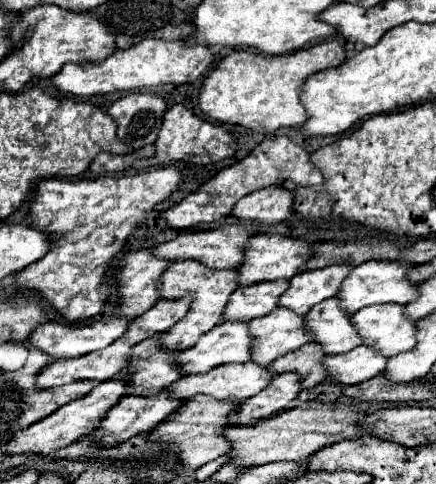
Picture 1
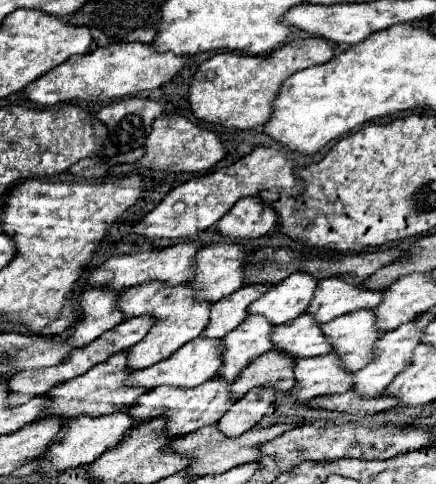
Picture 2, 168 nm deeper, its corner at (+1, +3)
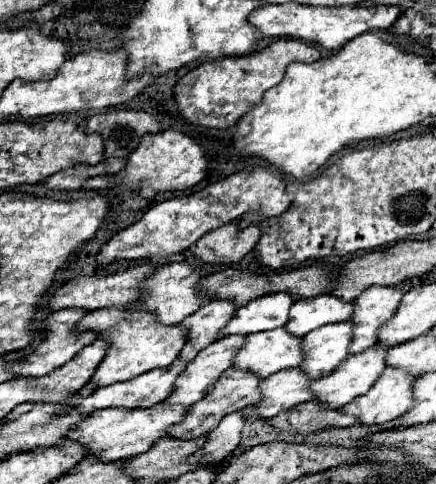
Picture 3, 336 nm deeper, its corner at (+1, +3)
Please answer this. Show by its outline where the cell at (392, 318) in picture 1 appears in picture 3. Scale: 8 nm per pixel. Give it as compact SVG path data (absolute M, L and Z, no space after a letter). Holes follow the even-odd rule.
M350 320L326 324L302 338L306 358L300 364L314 380L332 374L348 356L348 348L352 344L352 328Z

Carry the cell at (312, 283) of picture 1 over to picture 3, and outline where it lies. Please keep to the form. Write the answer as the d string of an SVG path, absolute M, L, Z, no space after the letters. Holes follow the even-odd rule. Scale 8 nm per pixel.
M274 292L260 296L246 306L236 310L236 316L228 326L220 332L220 336L228 334L254 334L284 326L288 322L288 310L294 304L292 294L288 292Z

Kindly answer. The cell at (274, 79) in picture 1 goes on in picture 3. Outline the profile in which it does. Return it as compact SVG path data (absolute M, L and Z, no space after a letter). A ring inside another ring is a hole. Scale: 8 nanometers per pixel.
M282 38L272 42L260 52L248 56L226 56L220 60L210 60L200 64L198 68L190 70L180 82L176 84L176 102L182 116L198 126L206 128L220 128L226 130L234 126L246 110L254 108L266 90L276 86L286 72L286 66L292 62L316 62L320 60L320 52L314 44L306 44L304 40Z

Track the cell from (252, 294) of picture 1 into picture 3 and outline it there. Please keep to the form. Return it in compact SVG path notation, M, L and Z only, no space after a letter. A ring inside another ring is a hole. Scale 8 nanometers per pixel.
M212 300L204 308L188 316L182 322L190 330L188 344L184 344L180 358L184 362L192 362L202 348L218 340L220 330L232 320L234 314L236 314L236 304L232 300Z

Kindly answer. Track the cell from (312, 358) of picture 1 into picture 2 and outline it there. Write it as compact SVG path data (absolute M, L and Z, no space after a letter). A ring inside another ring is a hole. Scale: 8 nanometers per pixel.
M270 350L266 354L260 354L242 370L242 374L238 374L234 384L230 386L232 400L240 400L248 390L258 386L270 386L276 392L288 392L294 386L292 366L294 358L284 352Z

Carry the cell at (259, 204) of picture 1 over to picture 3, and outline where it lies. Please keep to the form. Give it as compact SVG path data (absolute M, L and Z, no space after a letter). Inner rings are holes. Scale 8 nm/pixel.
M238 220L204 234L194 246L194 254L206 264L234 264L242 260L260 240L260 226L252 224L248 228L238 228Z

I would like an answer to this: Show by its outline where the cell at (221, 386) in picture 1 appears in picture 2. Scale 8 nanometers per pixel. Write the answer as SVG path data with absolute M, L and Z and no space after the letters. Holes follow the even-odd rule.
M210 378L208 382L204 382L204 386L192 390L180 390L174 386L160 386L156 390L148 390L130 406L128 412L136 420L136 424L146 424L154 418L164 418L164 432L168 432L168 438L180 438L202 426L216 424L232 404L234 402L228 394L228 382L224 382L222 378Z

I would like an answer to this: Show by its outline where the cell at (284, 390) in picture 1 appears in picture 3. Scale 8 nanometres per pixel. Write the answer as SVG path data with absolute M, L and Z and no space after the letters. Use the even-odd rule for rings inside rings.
M232 412L222 418L222 422L208 434L202 450L198 450L188 462L224 462L240 444L240 432L244 428L244 414Z

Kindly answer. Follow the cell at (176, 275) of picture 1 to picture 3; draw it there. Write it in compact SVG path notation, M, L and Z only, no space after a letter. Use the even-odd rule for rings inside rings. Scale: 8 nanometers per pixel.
M116 306L100 308L94 312L88 312L86 318L82 318L78 328L94 330L98 334L98 338L104 338L110 344L104 360L100 362L98 370L92 376L92 384L96 388L124 382L124 380L130 380L148 370L164 368L168 364L172 364L188 340L188 330L182 324L164 326L158 322L156 314L152 314L144 308L134 308L134 310L116 308Z

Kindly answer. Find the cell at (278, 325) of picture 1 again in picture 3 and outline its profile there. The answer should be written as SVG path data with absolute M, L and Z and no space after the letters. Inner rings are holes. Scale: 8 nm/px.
M228 336L212 342L212 346L204 348L190 364L184 374L176 380L176 390L166 402L192 406L208 390L220 380L220 376L234 364L234 356L240 352L240 346L244 346L246 336Z

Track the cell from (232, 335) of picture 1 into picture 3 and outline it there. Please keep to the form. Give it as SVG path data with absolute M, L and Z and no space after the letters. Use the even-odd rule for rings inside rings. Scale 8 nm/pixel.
M176 358L176 362L172 362L170 366L164 366L164 368L156 368L156 370L150 370L148 374L140 374L132 380L126 380L126 382L116 382L114 386L104 386L104 388L96 388L96 392L80 402L76 402L74 406L78 410L84 410L86 414L94 412L94 410L102 410L102 408L110 408L110 406L118 406L118 408L140 408L140 406L154 406L156 402L164 402L172 392L174 392L174 382L176 378L184 372L186 368L186 362Z

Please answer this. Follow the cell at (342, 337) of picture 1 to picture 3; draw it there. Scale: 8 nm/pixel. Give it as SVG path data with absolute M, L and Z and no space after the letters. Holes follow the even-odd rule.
M286 328L248 334L242 350L234 358L234 366L268 378L270 374L298 366L304 360L304 348L300 344L302 338L290 334Z

